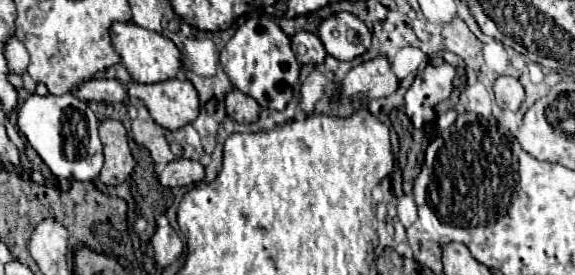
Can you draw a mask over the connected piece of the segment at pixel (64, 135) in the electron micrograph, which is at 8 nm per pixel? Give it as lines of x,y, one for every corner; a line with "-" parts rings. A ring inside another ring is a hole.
30,95
20,107
18,107
18,129
22,137
26,137
26,143
40,155
44,165
56,175
64,179
74,179
74,181
92,181
98,177
102,169
102,143
98,139
98,125
100,121
96,119
94,111
74,95

